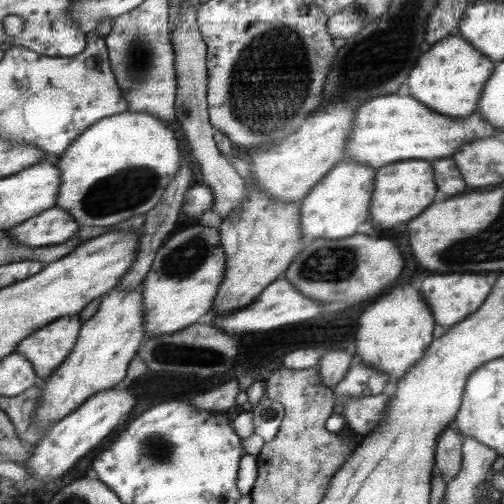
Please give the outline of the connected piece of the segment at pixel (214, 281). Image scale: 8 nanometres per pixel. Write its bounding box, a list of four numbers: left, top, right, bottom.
[141,223,227,336]

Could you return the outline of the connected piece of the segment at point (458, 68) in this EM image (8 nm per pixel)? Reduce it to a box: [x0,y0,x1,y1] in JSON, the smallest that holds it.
[408,36,494,118]

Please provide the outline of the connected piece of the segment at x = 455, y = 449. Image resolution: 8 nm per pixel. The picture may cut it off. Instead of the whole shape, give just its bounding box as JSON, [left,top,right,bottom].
[435,426,463,481]

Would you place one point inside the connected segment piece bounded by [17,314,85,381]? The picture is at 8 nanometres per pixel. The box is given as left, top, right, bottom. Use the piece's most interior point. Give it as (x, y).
(49, 348)

